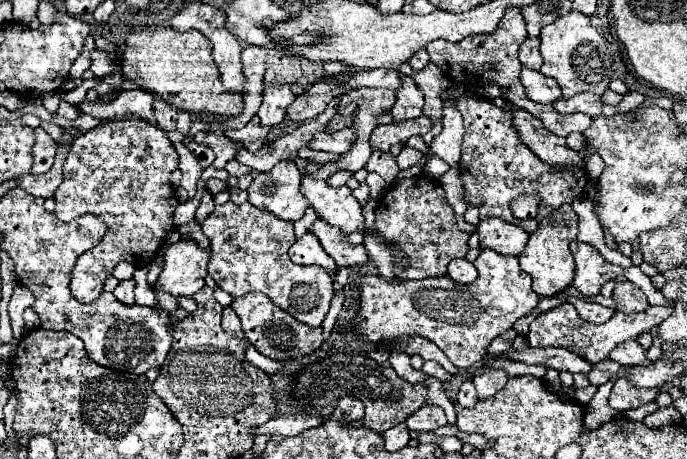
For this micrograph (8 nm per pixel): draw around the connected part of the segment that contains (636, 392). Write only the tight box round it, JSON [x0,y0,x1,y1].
[609,376,661,410]

